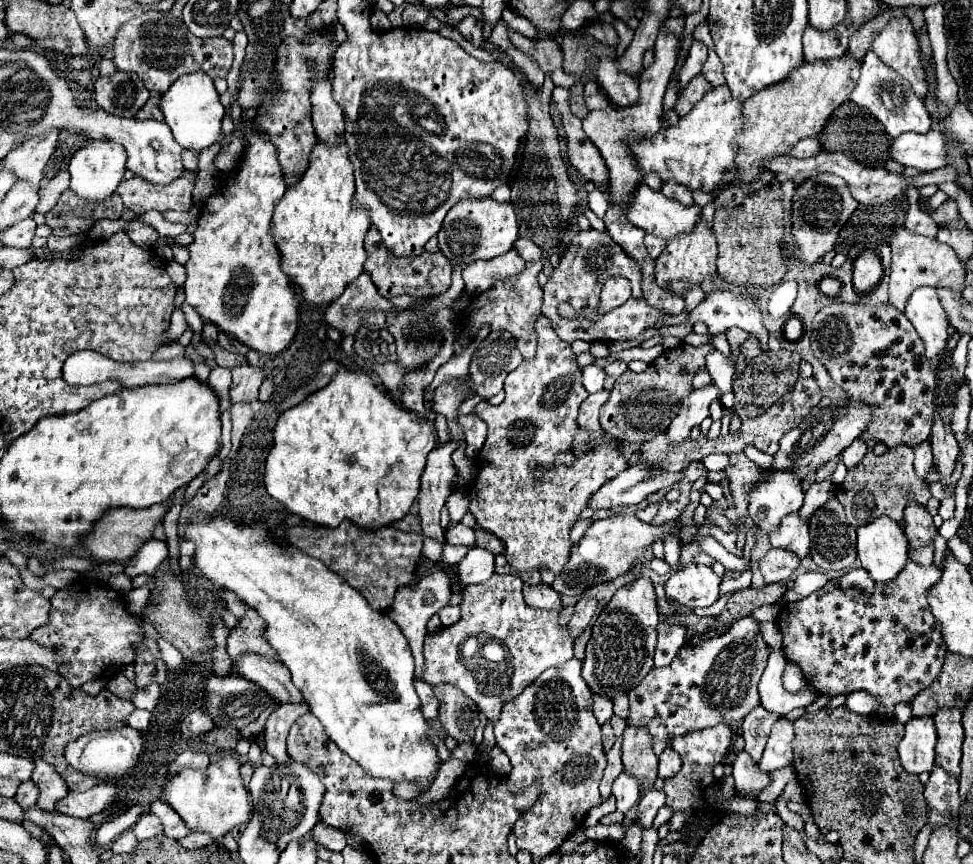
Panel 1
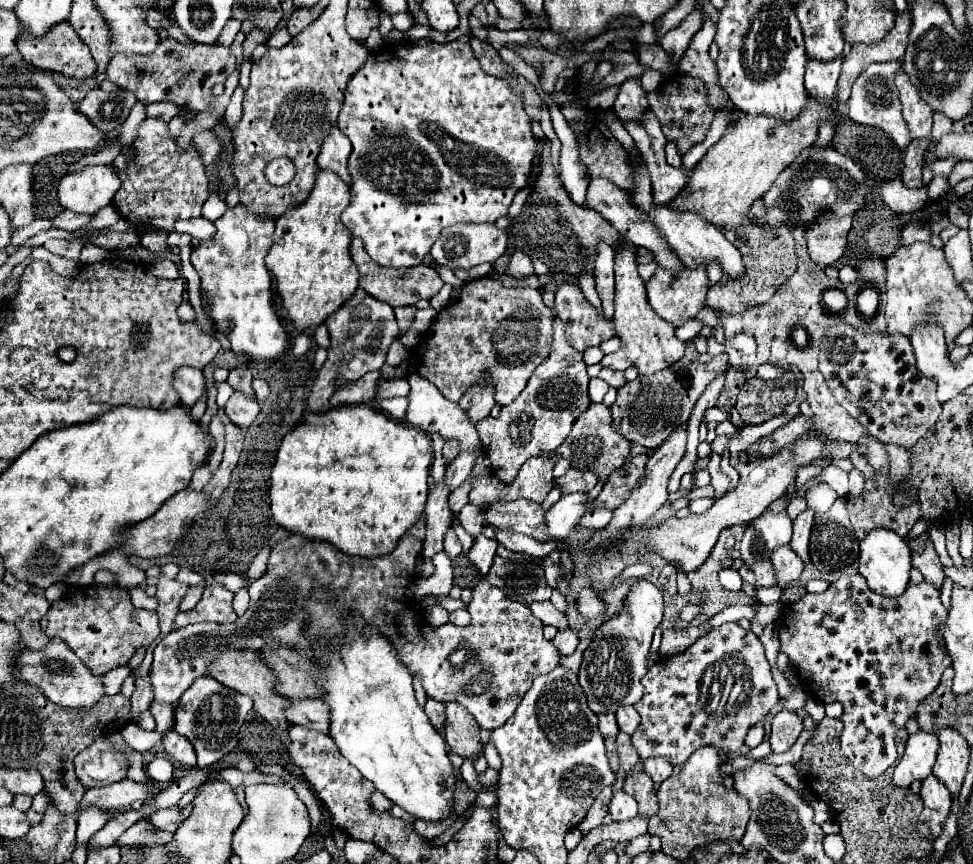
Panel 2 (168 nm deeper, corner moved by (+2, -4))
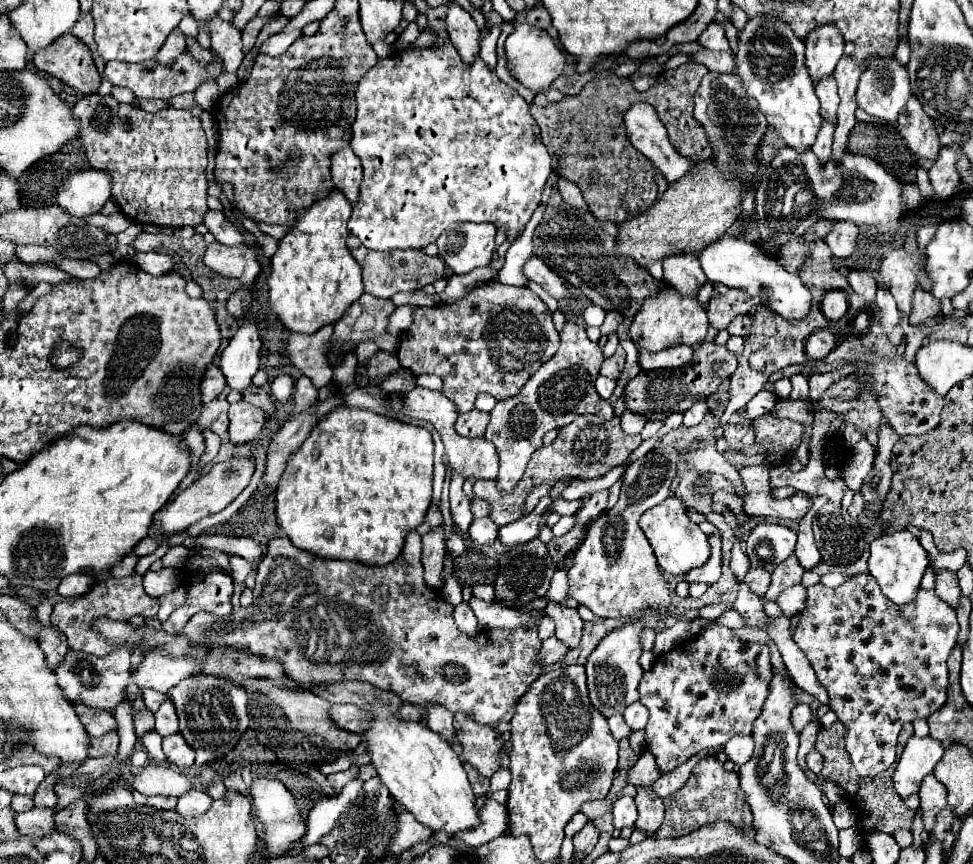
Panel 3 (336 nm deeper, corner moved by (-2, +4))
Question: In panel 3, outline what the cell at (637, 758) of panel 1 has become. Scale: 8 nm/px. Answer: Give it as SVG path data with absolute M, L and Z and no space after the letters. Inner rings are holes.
M638 785L636 789L638 789L638 793L636 793L636 805L638 805L636 827L646 831L648 835L654 835L664 819L664 803L652 791L650 785Z

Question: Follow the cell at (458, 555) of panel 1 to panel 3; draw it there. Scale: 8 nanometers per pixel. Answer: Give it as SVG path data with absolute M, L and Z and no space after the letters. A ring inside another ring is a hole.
M454 473L452 477L452 483L450 483L450 513L452 513L452 519L454 519L454 525L458 527L458 531L466 533L470 523L474 521L474 515L470 511L470 501L466 499L464 491L462 491L462 475Z

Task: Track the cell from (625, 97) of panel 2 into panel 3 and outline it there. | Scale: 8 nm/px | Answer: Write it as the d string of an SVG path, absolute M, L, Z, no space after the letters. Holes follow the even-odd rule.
M634 103L624 113L624 123L630 143L646 155L662 171L668 183L684 177L692 167L668 141L666 127L658 119L658 113L648 103Z

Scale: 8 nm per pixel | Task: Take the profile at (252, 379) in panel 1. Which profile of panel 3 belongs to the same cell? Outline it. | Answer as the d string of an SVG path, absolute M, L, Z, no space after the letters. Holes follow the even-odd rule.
M244 399L230 403L228 417L230 417L228 433L230 433L232 443L246 443L246 441L256 439L266 421L264 411L246 403Z

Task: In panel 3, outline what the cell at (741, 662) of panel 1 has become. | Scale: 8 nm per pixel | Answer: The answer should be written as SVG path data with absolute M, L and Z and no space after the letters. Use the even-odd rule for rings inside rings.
M712 623L702 635L676 643L668 653L660 655L652 669L648 669L640 683L640 703L650 711L646 725L646 747L656 757L662 773L686 763L692 755L706 749L720 749L734 735L748 735L752 723L762 713L764 701L770 693L772 665L770 647L766 643L742 641L730 627Z

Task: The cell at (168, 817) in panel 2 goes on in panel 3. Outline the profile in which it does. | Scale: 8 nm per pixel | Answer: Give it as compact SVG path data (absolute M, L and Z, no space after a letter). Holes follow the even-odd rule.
M192 789L188 791L186 795L178 797L178 805L176 805L176 811L182 815L182 817L196 817L196 815L202 815L208 811L212 799L204 793L204 791L198 791L198 789Z

